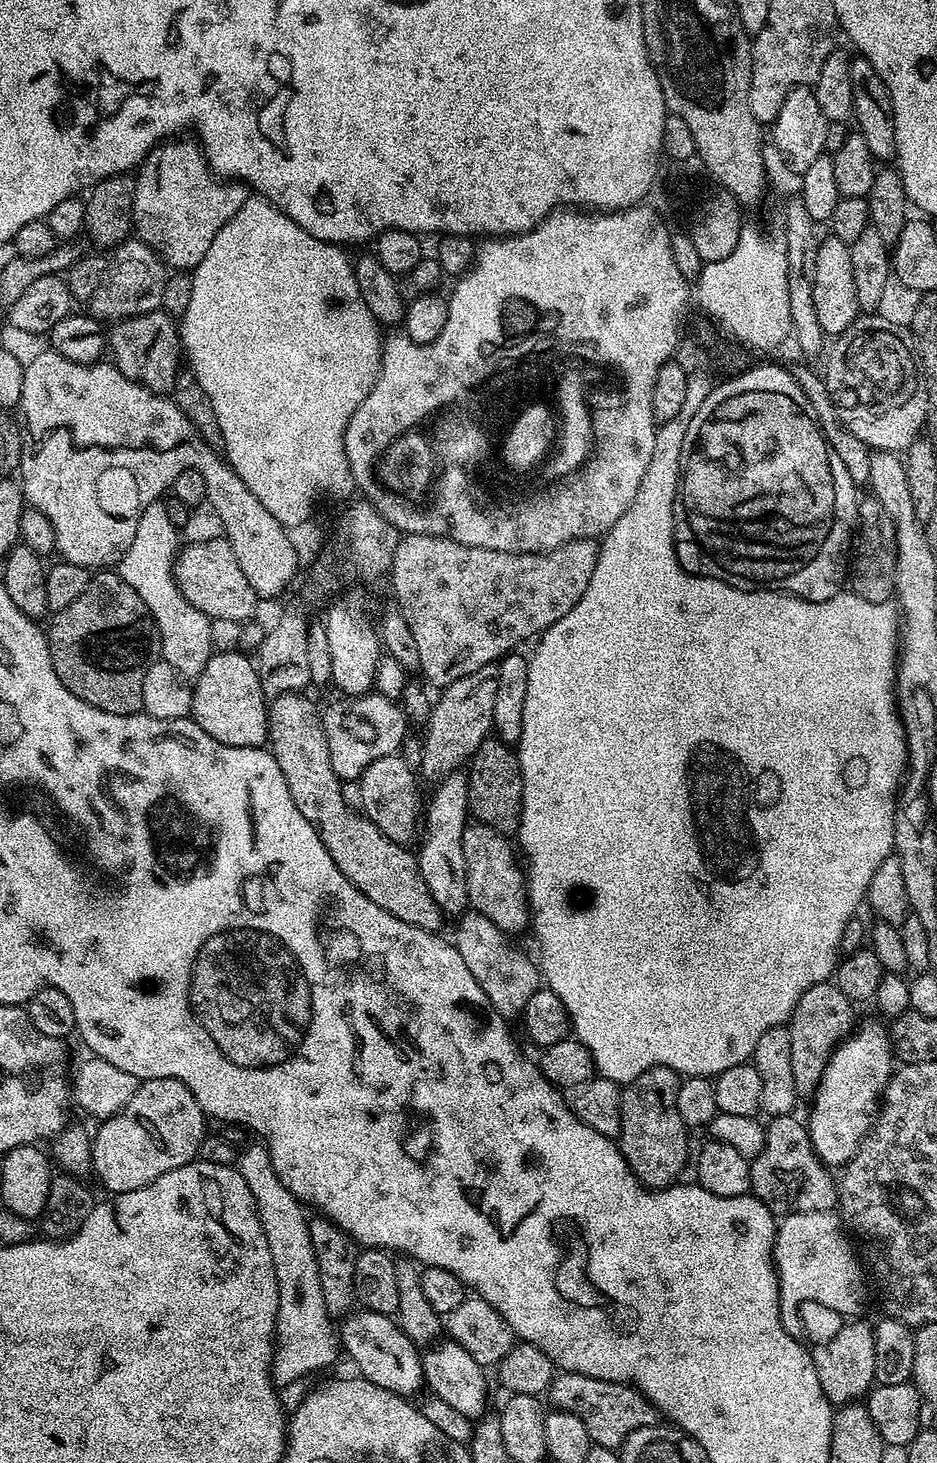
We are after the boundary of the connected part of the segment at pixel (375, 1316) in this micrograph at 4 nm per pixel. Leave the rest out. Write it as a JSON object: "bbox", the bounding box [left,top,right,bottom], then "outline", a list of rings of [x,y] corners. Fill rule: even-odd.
{"bbox":[338,1310,425,1398],"outline":[[[356,1310],[343,1317],[341,1324],[344,1325],[341,1328],[339,1325],[338,1328],[339,1343],[343,1351],[345,1348],[349,1358],[356,1363],[356,1368],[360,1371],[357,1373],[363,1379],[405,1398],[412,1398],[419,1388],[425,1387],[421,1353],[393,1317],[367,1310]]]}

